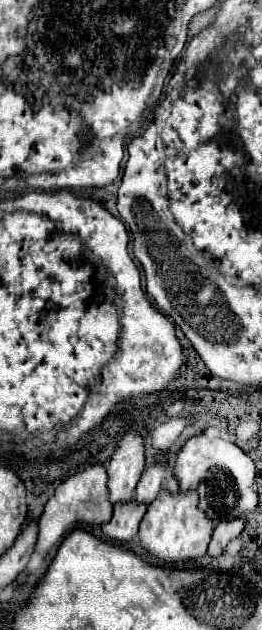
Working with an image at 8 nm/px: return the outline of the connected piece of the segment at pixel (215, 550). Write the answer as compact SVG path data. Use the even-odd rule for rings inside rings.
M238 516L234 520L222 520L214 528L212 542L208 546L208 556L212 556L212 558L220 556L224 552L224 548L228 546L228 542L234 540L234 538L238 538L242 530L244 530L244 516Z

